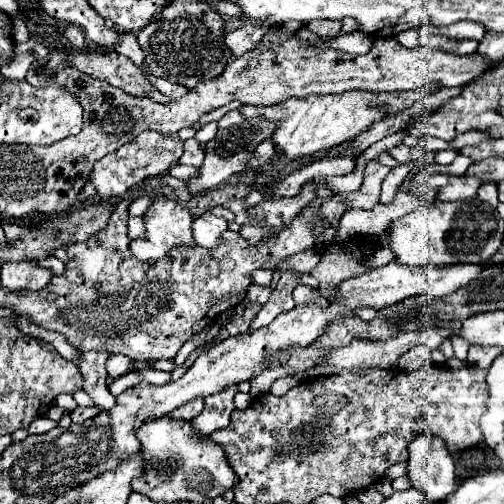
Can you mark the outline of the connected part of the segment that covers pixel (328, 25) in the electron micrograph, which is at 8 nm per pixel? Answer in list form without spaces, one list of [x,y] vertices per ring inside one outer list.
[[[312,20],[308,24],[308,30],[312,30],[320,38],[334,38],[340,34],[340,28],[342,28],[342,22],[336,22],[336,20]]]

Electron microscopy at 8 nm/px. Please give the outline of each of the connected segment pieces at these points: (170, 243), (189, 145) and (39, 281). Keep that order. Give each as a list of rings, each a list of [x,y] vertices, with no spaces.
[[[156,196],[152,200],[152,204],[146,208],[142,218],[144,218],[144,226],[146,226],[146,236],[130,240],[130,252],[138,260],[142,260],[142,262],[158,260],[158,258],[164,258],[164,254],[168,254],[176,246],[194,244],[192,242],[192,222],[194,222],[194,218],[192,218],[192,214],[188,212],[188,208],[182,202],[168,200],[164,196]]]
[[[190,138],[184,142],[184,156],[182,156],[182,164],[190,164],[190,166],[200,166],[204,160],[204,152],[200,150],[200,142],[196,138]]]
[[[24,260],[24,262],[10,262],[2,266],[2,284],[4,290],[42,290],[52,278],[52,272],[48,268],[38,266],[36,262]]]

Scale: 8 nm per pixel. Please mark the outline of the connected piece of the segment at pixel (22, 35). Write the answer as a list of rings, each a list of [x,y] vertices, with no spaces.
[[[10,16],[13,22],[12,36],[15,42],[24,43],[29,40],[30,35],[26,24],[15,16]]]

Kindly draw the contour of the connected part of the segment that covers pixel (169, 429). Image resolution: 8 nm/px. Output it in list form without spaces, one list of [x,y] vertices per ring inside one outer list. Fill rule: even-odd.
[[[162,416],[158,420],[148,420],[138,430],[138,438],[142,440],[142,450],[146,460],[146,468],[140,480],[132,482],[132,490],[146,494],[154,502],[202,502],[206,498],[222,496],[226,490],[236,486],[236,472],[230,468],[222,448],[212,442],[192,434],[192,426],[186,420],[172,420]]]

